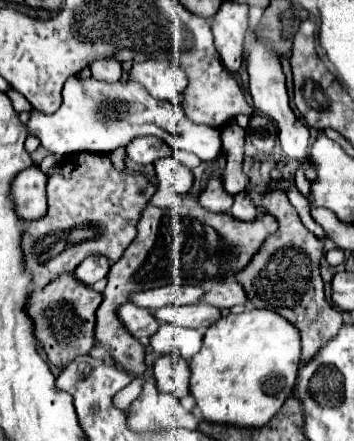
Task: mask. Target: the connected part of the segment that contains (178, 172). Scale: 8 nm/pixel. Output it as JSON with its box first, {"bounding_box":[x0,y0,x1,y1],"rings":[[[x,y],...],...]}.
{"bounding_box":[150,157,194,207],"rings":[[[174,157],[158,159],[154,163],[156,177],[158,177],[158,189],[154,197],[150,199],[152,205],[158,207],[170,207],[176,201],[178,193],[186,193],[192,189],[194,175],[190,169],[186,169],[182,163],[178,163]]]}

